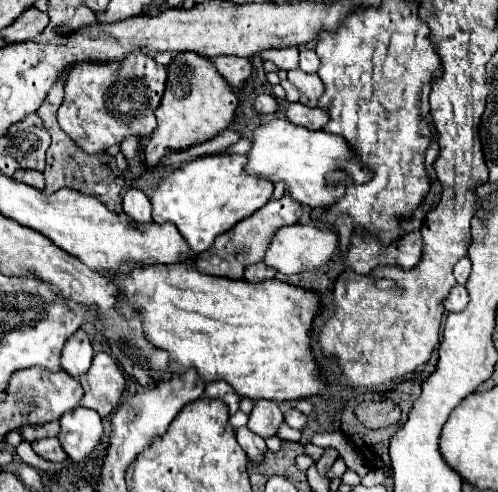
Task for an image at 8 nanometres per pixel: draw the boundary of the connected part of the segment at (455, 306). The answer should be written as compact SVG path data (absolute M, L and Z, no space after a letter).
M459 284L443 300L443 306L445 306L447 312L461 312L461 310L465 310L467 304L469 304L469 294L467 294L465 286L459 286Z

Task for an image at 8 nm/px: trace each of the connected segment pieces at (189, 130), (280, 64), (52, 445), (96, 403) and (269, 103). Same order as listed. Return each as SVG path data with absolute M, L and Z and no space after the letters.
M195 52L175 54L167 66L167 86L163 100L155 112L157 128L145 142L145 162L149 166L157 166L157 162L173 150L185 150L193 144L215 138L233 124L237 104L237 94L229 84L225 84L211 58L197 56Z
M281 48L267 50L259 54L263 60L271 60L279 70L293 70L299 66L299 50L297 48Z
M41 438L41 440L31 442L31 446L33 446L33 450L39 456L43 456L43 458L47 458L51 462L63 462L63 460L67 460L67 454L61 448L61 442L57 438Z
M99 352L95 354L89 372L81 376L81 384L85 390L81 406L95 410L101 416L109 416L125 390L125 376L109 354Z
M259 94L253 102L253 108L257 114L273 114L273 112L277 112L279 104L271 94Z

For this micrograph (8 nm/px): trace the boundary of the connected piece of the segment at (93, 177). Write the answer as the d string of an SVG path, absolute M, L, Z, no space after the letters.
M65 68L59 74L57 82L53 84L53 88L45 96L41 108L37 110L37 116L41 116L41 120L45 124L45 130L51 134L51 140L53 140L49 150L47 150L47 168L43 172L45 174L45 182L47 182L45 192L53 194L59 188L67 186L67 188L73 188L77 192L97 196L111 212L123 212L121 192L125 190L125 174L123 174L123 170L117 168L115 158L111 154L107 154L107 152L93 154L93 156L89 156L87 152L81 152L81 148L77 148L77 144L73 144L73 140L69 140L69 136L65 136L61 126L57 124L57 108L61 106L61 100L63 100L63 88L65 88L67 74L69 74L69 68Z

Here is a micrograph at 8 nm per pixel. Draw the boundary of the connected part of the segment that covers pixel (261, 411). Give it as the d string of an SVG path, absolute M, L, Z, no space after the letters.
M257 400L253 406L253 412L249 414L249 428L261 436L261 438L269 438L275 436L279 424L283 422L283 412L279 410L277 402L271 400Z

